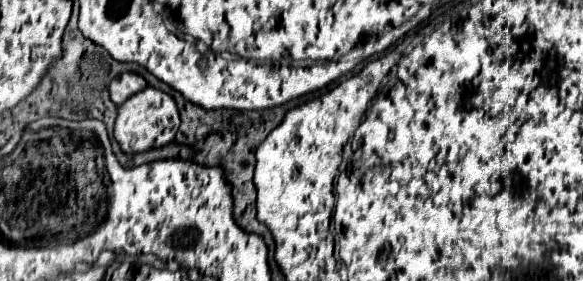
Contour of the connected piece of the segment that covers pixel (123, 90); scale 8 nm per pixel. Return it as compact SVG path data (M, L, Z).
M126 71L122 75L118 75L112 83L110 83L110 99L116 103L116 105L122 105L128 97L132 97L134 93L142 91L146 87L146 79L138 73L132 73L132 71Z

